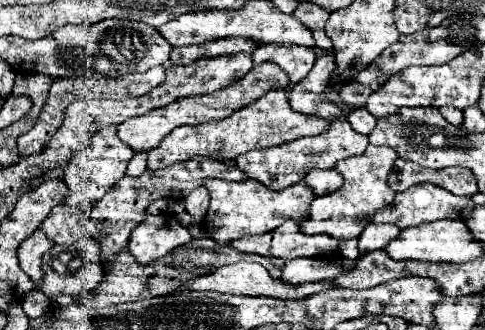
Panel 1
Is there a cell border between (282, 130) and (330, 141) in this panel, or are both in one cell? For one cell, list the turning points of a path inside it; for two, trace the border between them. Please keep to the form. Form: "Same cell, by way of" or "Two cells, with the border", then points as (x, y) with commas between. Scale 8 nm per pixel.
Two cells, with the border (235, 158), (250, 151), (278, 147), (278, 145), (290, 143), (290, 141), (300, 139), (300, 137), (316, 136), (325, 133), (330, 128), (331, 122)

